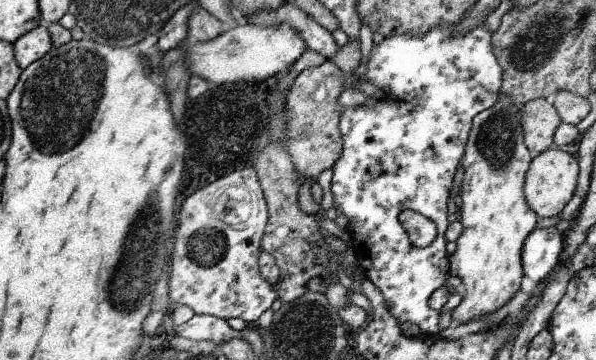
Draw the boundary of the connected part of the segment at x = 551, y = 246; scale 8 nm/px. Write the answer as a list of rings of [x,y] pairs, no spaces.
[[[554,227],[536,228],[526,238],[522,250],[522,270],[534,284],[540,282],[558,266],[563,250],[560,232]]]

